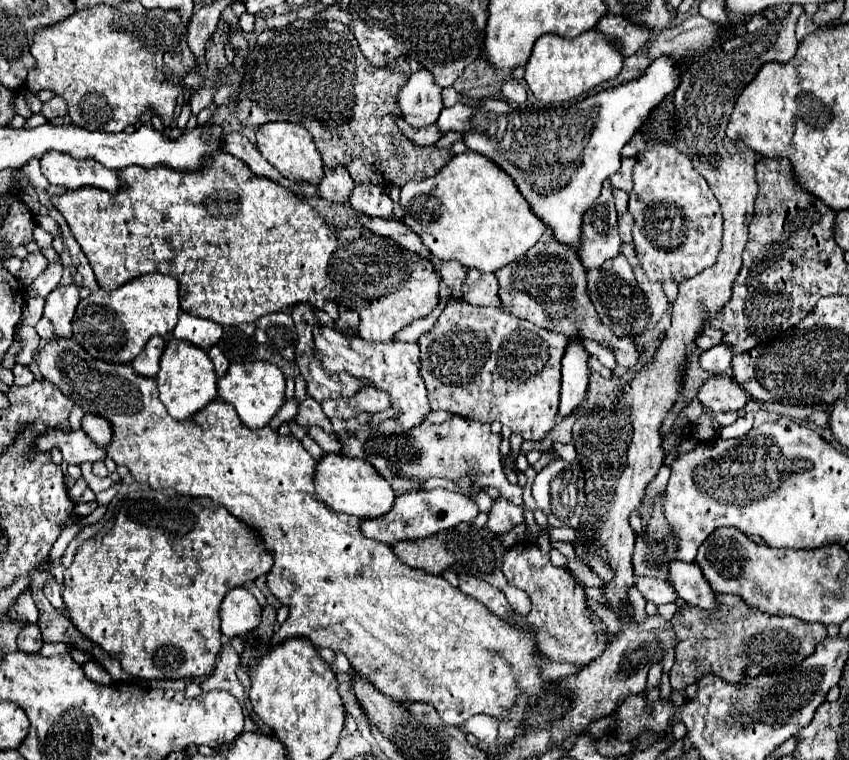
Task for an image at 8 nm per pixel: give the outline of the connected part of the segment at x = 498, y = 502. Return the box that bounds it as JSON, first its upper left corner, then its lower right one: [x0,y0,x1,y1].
[488,498,524,534]

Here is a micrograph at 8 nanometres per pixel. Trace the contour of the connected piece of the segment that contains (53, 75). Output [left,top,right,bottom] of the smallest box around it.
[26,2,194,132]

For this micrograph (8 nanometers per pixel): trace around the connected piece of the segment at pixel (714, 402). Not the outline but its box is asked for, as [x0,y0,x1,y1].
[698,376,748,412]

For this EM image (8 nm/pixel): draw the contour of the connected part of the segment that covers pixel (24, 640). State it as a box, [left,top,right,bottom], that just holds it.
[18,624,42,654]

